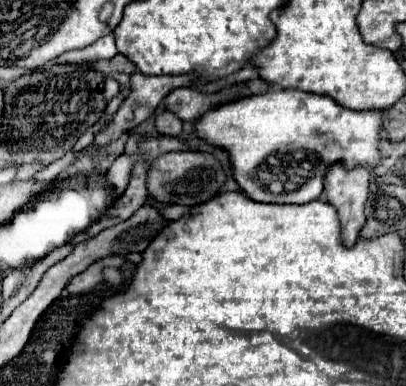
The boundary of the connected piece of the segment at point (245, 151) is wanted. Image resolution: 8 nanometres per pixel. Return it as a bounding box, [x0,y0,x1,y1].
[194,89,382,205]

